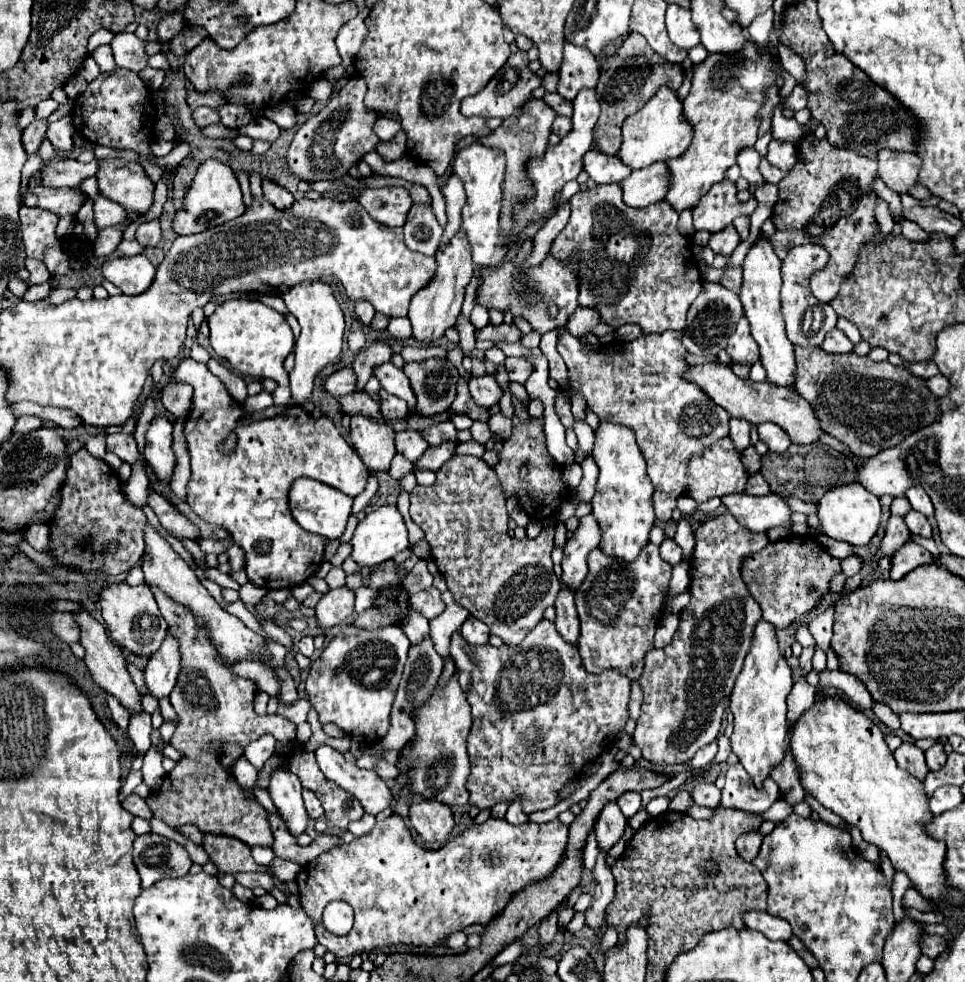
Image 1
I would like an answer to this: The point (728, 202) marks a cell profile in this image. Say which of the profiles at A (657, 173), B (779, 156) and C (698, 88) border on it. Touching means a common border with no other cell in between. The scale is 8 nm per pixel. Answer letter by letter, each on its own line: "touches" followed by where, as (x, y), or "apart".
A: apart
B: apart
C: touches (705, 193)

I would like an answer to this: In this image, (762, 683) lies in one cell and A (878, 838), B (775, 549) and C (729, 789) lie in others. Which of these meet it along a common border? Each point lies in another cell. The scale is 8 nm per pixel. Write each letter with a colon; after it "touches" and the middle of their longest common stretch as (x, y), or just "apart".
A: touches (787, 735)
B: touches (769, 622)
C: touches (751, 778)

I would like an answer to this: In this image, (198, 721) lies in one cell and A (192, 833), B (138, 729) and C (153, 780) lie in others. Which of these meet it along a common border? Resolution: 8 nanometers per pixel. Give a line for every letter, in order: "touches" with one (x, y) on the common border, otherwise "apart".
A: touches (193, 826)
B: apart
C: touches (160, 786)

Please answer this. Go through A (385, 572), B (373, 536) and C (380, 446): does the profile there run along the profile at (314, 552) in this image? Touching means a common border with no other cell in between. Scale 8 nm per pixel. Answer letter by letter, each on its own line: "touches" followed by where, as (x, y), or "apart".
A: apart
B: apart
C: touches (359, 457)

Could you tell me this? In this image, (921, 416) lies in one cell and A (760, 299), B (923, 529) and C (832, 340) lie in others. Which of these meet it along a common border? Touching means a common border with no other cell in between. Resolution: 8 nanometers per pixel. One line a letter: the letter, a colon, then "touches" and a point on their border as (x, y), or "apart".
A: touches (796, 366)
B: apart
C: touches (834, 353)

